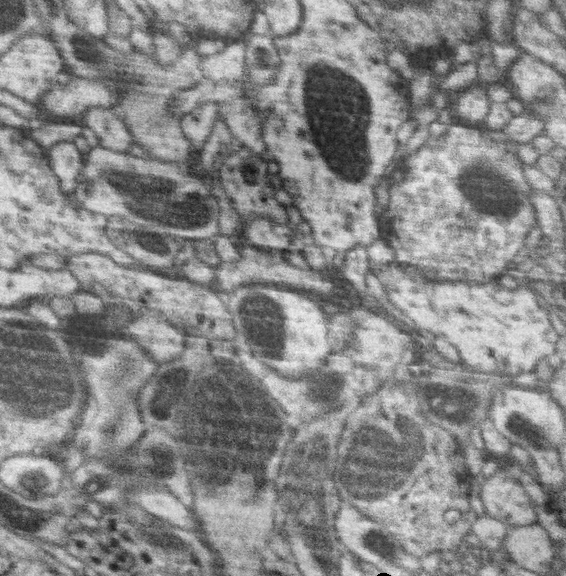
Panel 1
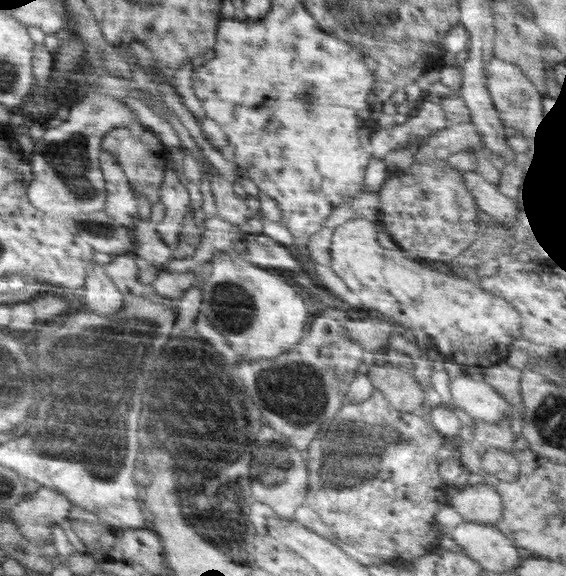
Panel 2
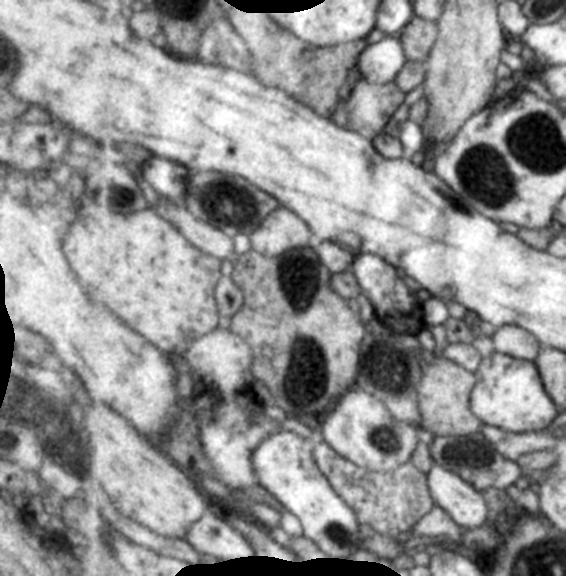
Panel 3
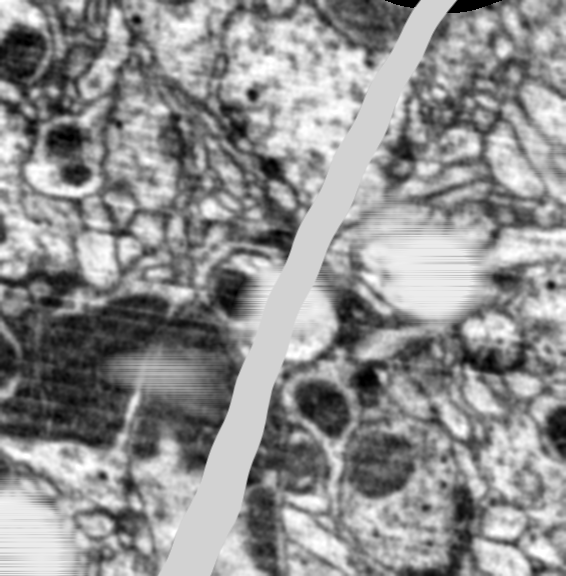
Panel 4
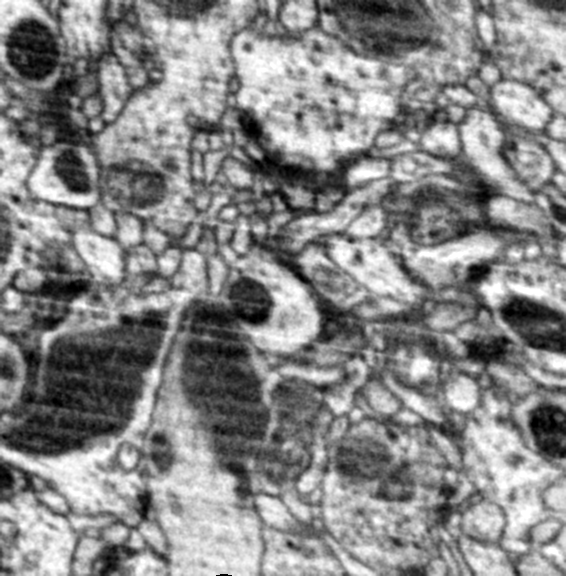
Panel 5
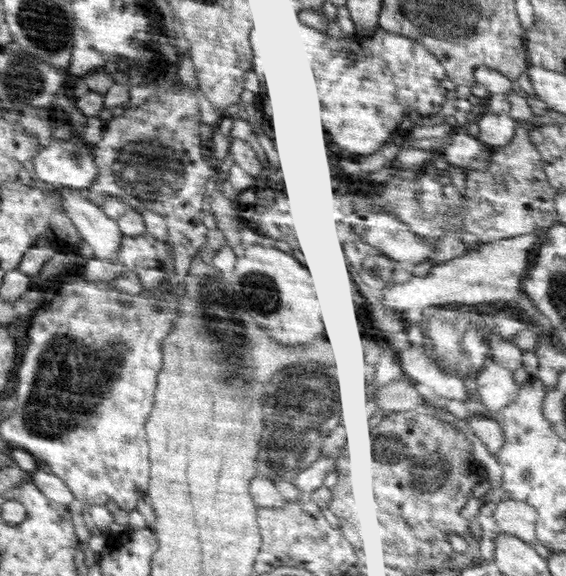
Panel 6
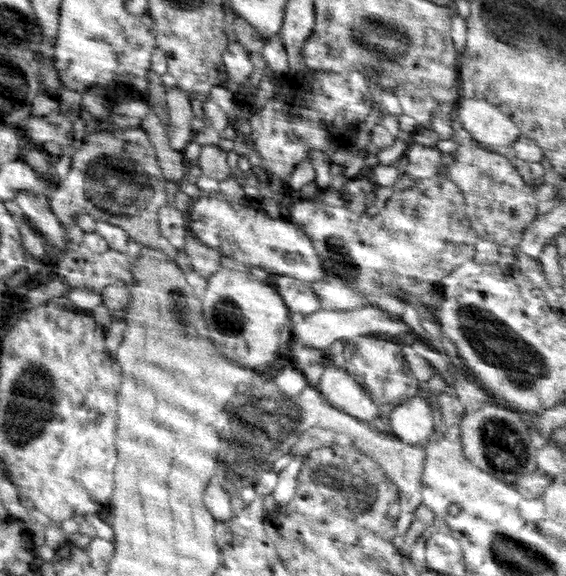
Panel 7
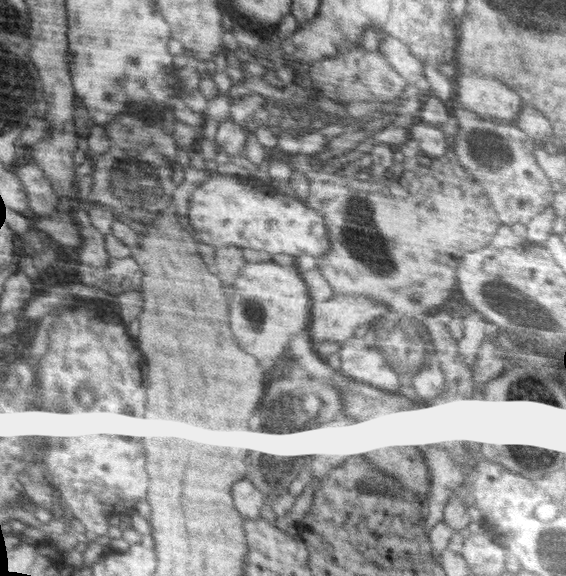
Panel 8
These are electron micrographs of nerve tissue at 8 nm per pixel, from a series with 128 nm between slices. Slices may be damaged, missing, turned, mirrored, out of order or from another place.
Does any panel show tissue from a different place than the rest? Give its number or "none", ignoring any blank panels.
3

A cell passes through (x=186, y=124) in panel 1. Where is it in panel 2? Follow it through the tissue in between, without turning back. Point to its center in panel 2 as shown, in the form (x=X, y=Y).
(x=166, y=133)

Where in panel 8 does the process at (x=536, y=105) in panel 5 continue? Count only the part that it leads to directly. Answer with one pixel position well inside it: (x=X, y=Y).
(x=485, y=96)

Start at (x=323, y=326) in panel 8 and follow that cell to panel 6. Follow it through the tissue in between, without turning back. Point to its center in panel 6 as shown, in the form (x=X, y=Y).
(x=494, y=272)

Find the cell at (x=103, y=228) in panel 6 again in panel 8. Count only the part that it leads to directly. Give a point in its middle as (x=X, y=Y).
(x=41, y=197)

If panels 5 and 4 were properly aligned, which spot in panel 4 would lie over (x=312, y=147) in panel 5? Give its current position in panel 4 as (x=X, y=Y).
(x=299, y=140)

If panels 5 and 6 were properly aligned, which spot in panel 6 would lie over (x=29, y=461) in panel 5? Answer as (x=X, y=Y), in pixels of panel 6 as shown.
(x=30, y=443)

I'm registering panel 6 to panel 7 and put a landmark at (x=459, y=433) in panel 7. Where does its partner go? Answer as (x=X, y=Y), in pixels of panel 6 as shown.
(x=534, y=402)

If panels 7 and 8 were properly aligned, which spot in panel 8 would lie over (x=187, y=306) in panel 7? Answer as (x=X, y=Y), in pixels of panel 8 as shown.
(x=211, y=294)

